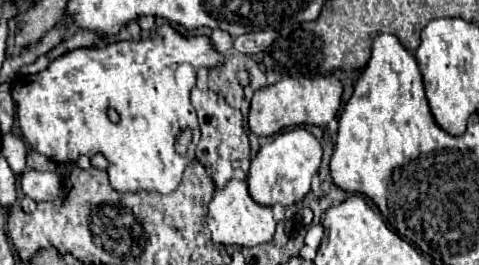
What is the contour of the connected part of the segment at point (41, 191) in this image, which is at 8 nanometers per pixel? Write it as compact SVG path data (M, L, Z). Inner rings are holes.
M30 170L22 174L22 190L26 196L30 196L36 202L48 202L56 200L60 194L60 176L56 172L36 172Z

